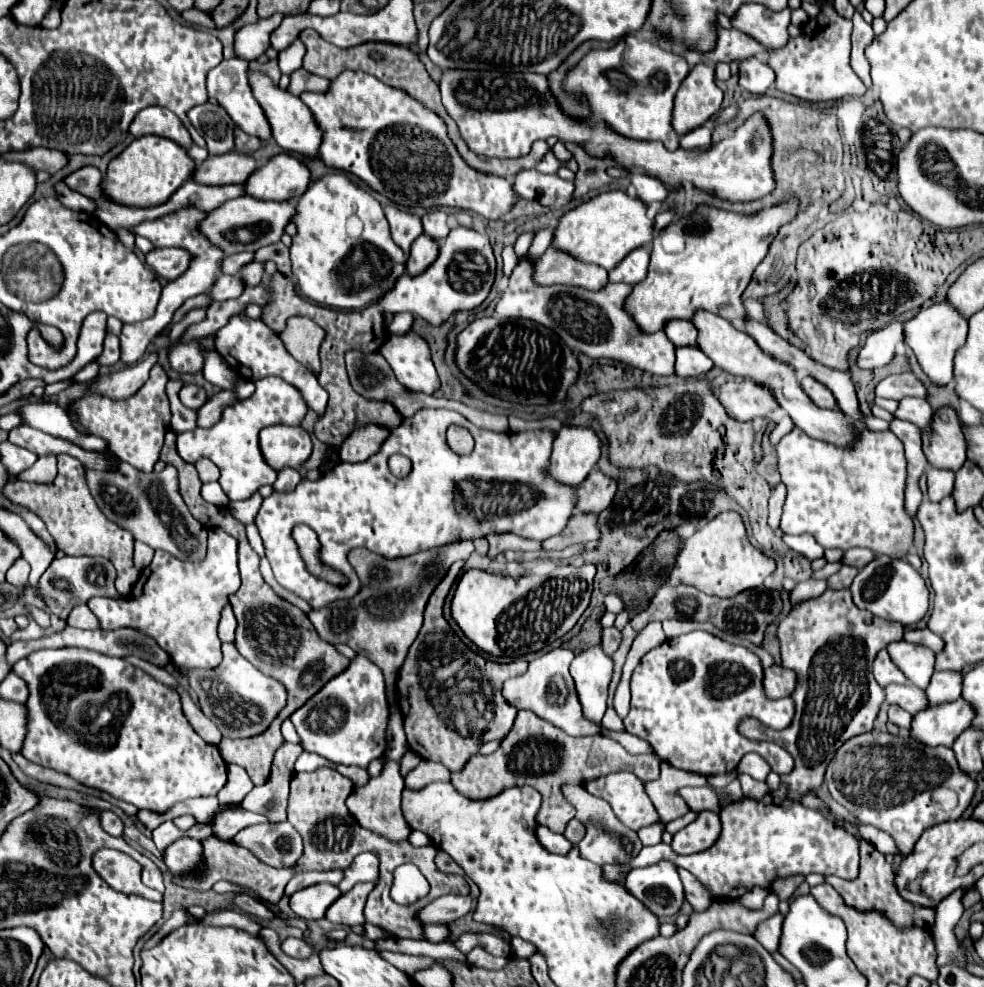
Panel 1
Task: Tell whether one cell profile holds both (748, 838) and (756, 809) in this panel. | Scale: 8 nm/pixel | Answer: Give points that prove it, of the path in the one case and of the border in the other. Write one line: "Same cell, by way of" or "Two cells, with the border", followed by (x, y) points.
Same cell, by way of (750, 824)

